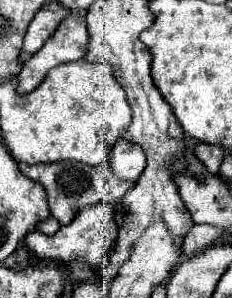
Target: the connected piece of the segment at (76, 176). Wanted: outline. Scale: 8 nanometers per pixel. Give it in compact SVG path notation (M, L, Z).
M60 161L60 163L40 163L40 165L20 165L20 171L42 183L48 195L48 205L50 205L50 213L60 221L60 225L68 225L76 213L88 205L98 205L98 203L118 203L120 197L132 189L134 185L130 181L120 181L112 175L110 163L106 161L106 165L86 165L86 163L78 163L78 161Z

